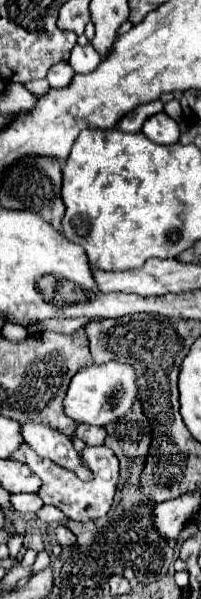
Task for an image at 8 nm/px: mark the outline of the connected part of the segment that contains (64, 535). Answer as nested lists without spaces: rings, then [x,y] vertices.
[[[59,524],[57,528],[55,528],[55,538],[59,540],[59,544],[61,546],[71,546],[71,544],[75,544],[75,534],[69,530],[69,528],[65,528],[63,524]]]

